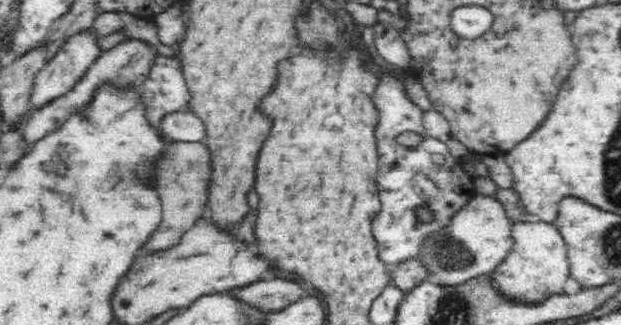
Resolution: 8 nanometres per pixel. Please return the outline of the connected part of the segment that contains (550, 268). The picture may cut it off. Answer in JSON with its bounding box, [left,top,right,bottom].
[490,220,570,302]

